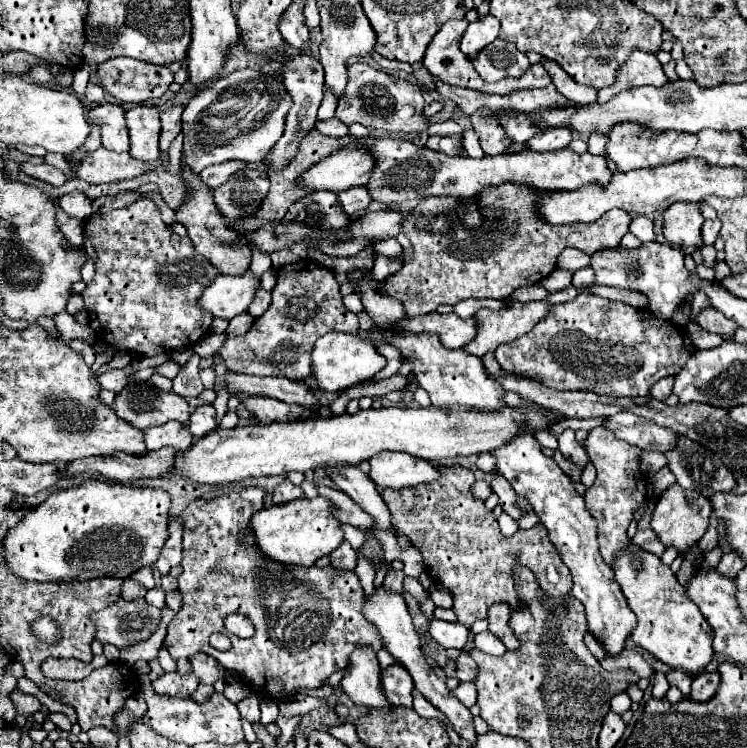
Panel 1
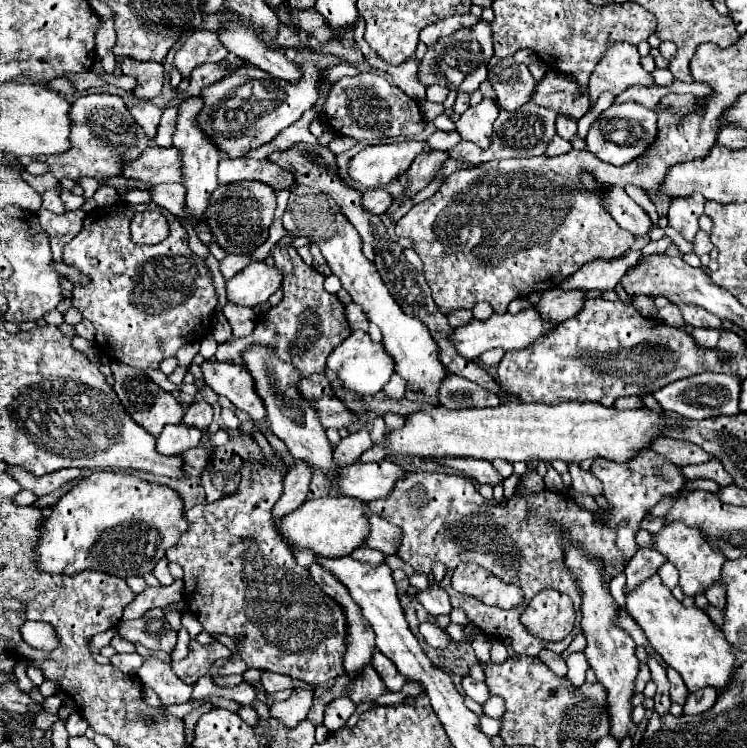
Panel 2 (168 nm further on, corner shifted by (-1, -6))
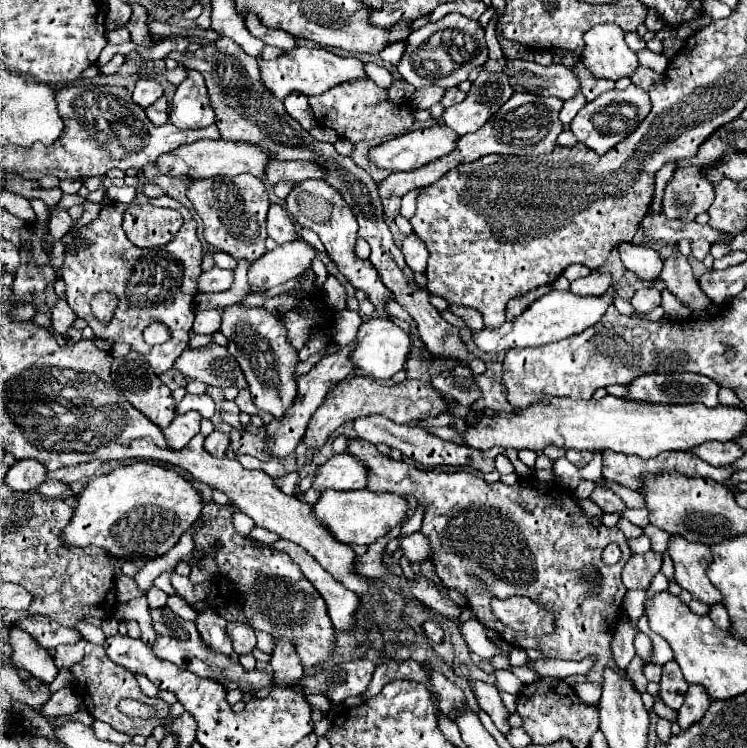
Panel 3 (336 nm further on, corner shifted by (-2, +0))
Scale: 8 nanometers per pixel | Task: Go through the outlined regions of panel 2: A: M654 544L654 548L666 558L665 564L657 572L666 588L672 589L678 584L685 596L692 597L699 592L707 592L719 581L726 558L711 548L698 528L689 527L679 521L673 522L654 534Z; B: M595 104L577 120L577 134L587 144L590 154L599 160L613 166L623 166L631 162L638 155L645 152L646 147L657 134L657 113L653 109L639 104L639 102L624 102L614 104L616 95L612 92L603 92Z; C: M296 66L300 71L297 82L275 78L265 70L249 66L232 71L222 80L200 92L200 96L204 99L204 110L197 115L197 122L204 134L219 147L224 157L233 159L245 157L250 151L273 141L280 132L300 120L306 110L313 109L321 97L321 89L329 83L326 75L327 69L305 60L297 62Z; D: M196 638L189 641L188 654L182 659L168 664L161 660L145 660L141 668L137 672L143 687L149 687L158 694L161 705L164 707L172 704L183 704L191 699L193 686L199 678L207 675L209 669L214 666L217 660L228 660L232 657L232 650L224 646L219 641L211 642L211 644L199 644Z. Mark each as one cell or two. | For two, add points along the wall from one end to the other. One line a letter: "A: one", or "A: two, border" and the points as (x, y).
A: two, border (666, 561), (669, 561), (676, 569), (678, 583)
B: two, border (613, 104), (589, 126), (584, 140)
C: one
D: two, border (172, 663), (172, 671), (192, 686)

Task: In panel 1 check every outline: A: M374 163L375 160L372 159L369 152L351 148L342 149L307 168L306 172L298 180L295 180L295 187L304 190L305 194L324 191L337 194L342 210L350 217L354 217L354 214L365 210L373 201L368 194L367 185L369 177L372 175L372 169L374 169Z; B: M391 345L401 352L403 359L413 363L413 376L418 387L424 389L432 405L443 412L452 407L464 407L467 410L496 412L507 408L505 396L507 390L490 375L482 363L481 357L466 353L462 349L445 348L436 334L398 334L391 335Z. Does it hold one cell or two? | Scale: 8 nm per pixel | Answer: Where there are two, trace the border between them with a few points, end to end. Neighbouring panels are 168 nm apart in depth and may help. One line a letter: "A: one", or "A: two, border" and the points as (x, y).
A: two, border (366, 187), (354, 185), (347, 187), (337, 194)
B: one

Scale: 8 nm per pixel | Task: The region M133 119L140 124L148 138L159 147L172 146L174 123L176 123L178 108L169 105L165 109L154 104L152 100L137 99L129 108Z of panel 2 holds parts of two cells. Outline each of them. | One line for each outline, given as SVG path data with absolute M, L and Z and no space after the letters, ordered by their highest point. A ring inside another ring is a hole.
M137 99L129 108L129 112L133 115L133 119L140 124L148 138L153 139L157 134L158 122L162 116L162 108L154 104L152 100Z
M169 105L162 109L162 116L157 126L157 134L154 134L152 141L159 147L172 146L174 123L176 123L178 108Z

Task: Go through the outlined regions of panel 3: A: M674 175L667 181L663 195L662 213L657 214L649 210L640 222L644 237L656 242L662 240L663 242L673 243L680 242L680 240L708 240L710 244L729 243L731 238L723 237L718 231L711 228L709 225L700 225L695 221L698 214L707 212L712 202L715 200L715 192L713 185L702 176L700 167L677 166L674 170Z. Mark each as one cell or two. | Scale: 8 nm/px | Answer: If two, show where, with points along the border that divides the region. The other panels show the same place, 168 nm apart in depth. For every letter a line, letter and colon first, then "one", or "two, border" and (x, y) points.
A: two, border (662, 213), (684, 222), (694, 221)

